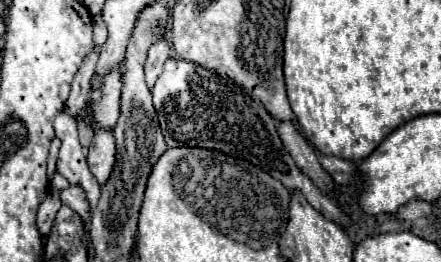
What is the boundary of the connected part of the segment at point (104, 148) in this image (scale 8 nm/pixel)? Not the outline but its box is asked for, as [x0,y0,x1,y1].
[88,129,114,185]

